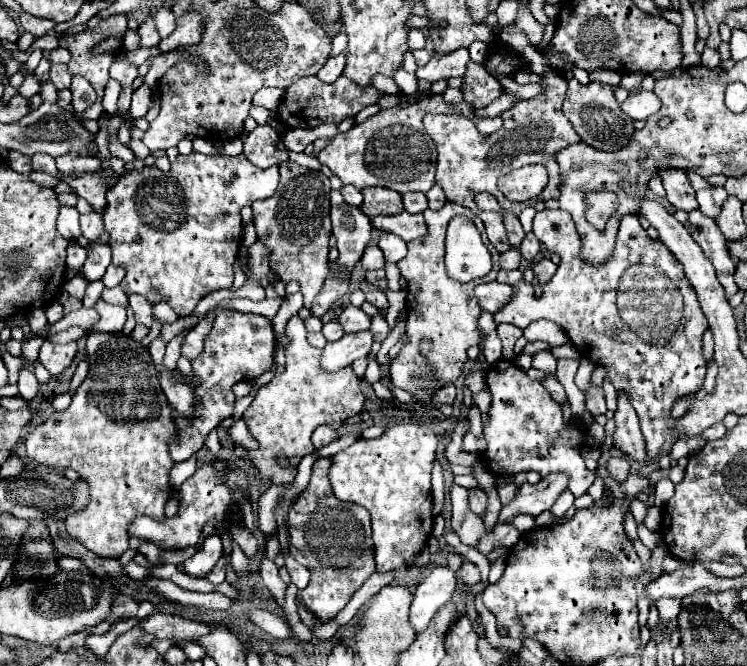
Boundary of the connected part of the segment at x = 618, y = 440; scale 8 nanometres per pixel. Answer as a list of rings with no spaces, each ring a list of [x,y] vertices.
[[[619,393],[617,399],[617,413],[613,415],[615,421],[615,447],[627,453],[635,461],[645,461],[647,451],[645,451],[645,439],[639,429],[639,419],[635,415],[635,409],[631,407],[629,399],[625,393]]]

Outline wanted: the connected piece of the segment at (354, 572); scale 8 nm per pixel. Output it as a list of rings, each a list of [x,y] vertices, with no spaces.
[[[329,457],[313,463],[309,485],[301,491],[287,513],[289,553],[311,571],[311,583],[297,593],[305,607],[321,621],[333,619],[353,597],[353,593],[375,573],[375,547],[371,539],[369,513],[353,503],[343,503],[333,495],[329,483]]]

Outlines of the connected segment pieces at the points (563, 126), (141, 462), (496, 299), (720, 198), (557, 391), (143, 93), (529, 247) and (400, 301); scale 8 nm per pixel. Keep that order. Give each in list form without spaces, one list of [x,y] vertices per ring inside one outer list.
[[[547,69],[541,77],[543,77],[541,79],[543,93],[533,99],[519,101],[511,109],[503,111],[503,115],[501,115],[503,127],[491,137],[479,135],[475,131],[475,125],[471,123],[471,119],[467,119],[463,115],[425,115],[425,119],[423,119],[425,129],[437,143],[437,151],[439,151],[437,185],[445,191],[447,201],[469,207],[475,215],[479,215],[481,221],[485,221],[487,237],[499,253],[507,251],[507,247],[509,247],[505,225],[503,225],[503,215],[481,211],[473,201],[475,195],[479,191],[489,191],[497,197],[503,211],[521,213],[525,209],[525,205],[507,201],[497,189],[497,179],[527,163],[545,163],[545,167],[549,171],[549,185],[543,189],[543,193],[539,195],[538,199],[539,201],[547,201],[551,197],[557,199],[561,177],[559,177],[559,165],[555,161],[555,155],[561,149],[581,141],[581,137],[575,133],[575,129],[571,127],[571,123],[565,119],[565,115],[561,111],[565,91],[567,91],[567,79],[555,69]]]
[[[89,333],[87,337],[87,359],[91,371],[87,379],[73,393],[73,401],[67,411],[53,413],[43,425],[35,427],[25,445],[27,457],[41,465],[49,465],[53,471],[63,473],[65,469],[77,471],[91,489],[91,501],[85,511],[71,515],[65,521],[67,533],[93,551],[99,557],[119,559],[129,547],[129,525],[135,517],[147,515],[155,521],[163,521],[163,507],[171,495],[169,471],[175,465],[169,457],[169,441],[175,435],[175,425],[171,419],[171,409],[165,393],[159,385],[159,373],[153,365],[153,359],[139,341],[119,335]]]
[[[497,281],[481,283],[475,287],[475,295],[477,295],[483,311],[495,313],[499,307],[503,307],[503,303],[507,303],[511,299],[511,285],[497,283]]]
[[[709,187],[703,191],[697,191],[699,209],[703,211],[703,215],[707,215],[711,219],[719,217],[719,211],[721,211],[725,199],[727,199],[727,191],[721,187]]]
[[[547,373],[547,379],[543,381],[543,385],[551,391],[551,397],[559,403],[559,405],[563,405],[565,401],[567,401],[567,395],[565,395],[565,389],[563,389],[563,385],[555,379],[555,375],[553,373]]]
[[[141,85],[135,93],[133,93],[133,101],[130,105],[130,115],[133,118],[145,117],[151,107],[151,87],[149,85]]]
[[[527,233],[523,243],[521,243],[521,247],[519,247],[519,251],[521,251],[525,261],[533,261],[535,255],[541,251],[541,243],[539,243],[539,239],[533,233]]]
[[[381,288],[380,291],[383,291],[383,293],[385,293],[389,302],[389,307],[385,319],[389,325],[389,331],[391,332],[395,326],[399,313],[405,308],[407,292],[406,290],[394,292],[389,289]]]

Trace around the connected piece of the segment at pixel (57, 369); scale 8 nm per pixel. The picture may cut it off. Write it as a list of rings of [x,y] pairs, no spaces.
[[[45,341],[41,345],[41,349],[39,349],[39,363],[53,377],[57,377],[59,373],[63,373],[71,365],[75,353],[77,353],[77,345],[75,343],[61,345],[61,343],[49,343],[49,341]]]

